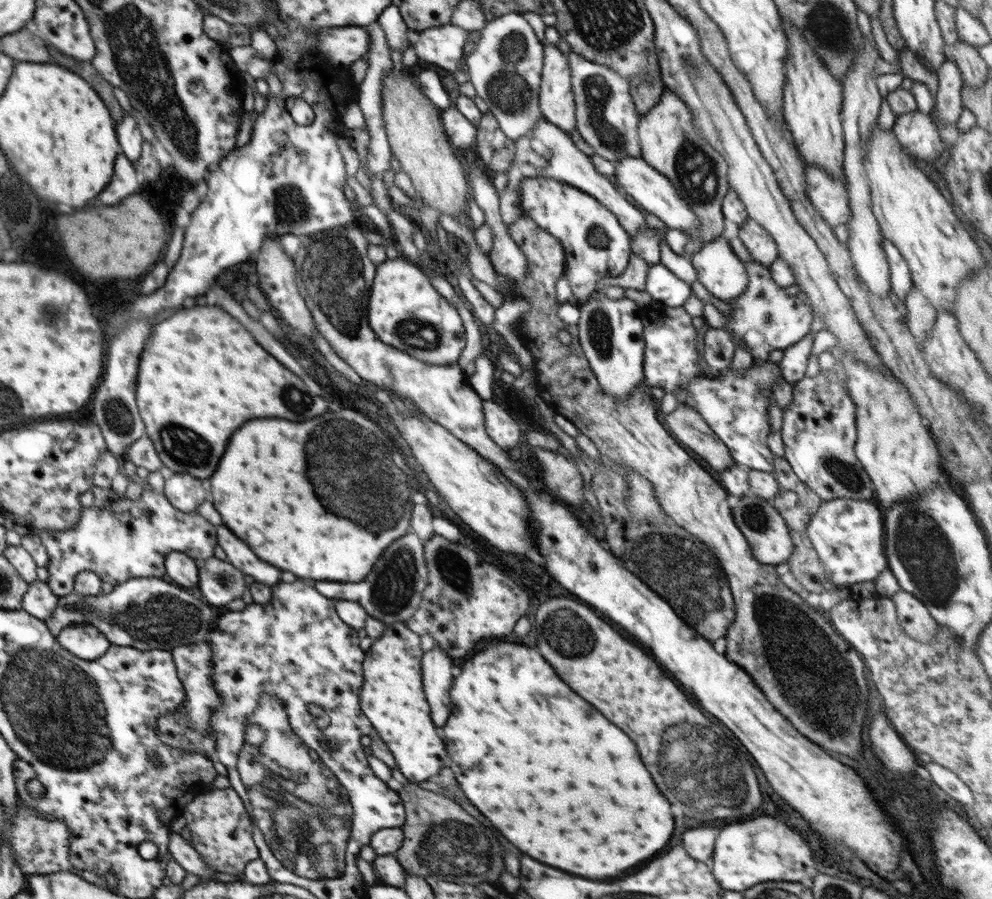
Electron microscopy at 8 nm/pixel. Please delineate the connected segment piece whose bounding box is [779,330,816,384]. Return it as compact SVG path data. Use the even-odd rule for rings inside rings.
M811 330L802 340L783 350L783 359L779 362L781 375L794 384L805 376L808 369L810 350L816 332Z

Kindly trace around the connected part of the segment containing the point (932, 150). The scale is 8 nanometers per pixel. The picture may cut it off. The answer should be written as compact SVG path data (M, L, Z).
M918 110L896 117L892 131L915 160L920 158L932 162L946 148L940 139L937 124L929 114Z

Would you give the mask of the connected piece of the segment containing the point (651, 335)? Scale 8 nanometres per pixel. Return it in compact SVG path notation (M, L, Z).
M625 288L624 296L637 304L635 315L643 321L645 382L673 393L677 388L686 389L693 378L704 377L703 368L699 365L701 356L697 347L701 334L692 325L693 316L683 306L666 307L665 304L655 301L645 290Z

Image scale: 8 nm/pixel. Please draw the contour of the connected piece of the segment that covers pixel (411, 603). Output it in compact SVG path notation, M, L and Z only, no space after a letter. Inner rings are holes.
M406 534L388 546L388 550L384 550L384 554L380 556L380 560L376 562L374 570L366 576L366 580L352 584L352 582L314 582L316 590L326 596L328 599L334 600L348 600L352 602L359 602L362 608L369 614L370 617L381 620L384 624L393 622L407 621L415 614L416 608L420 606L422 601L422 592L428 585L428 569L427 562L423 553L422 541L416 534Z

